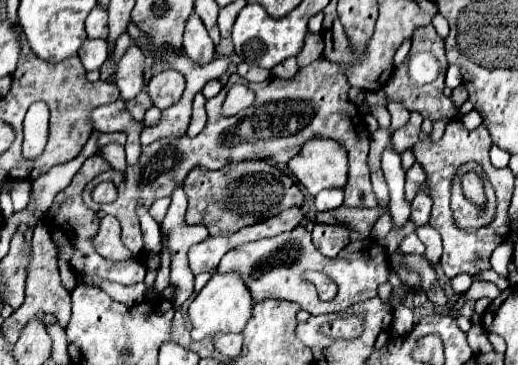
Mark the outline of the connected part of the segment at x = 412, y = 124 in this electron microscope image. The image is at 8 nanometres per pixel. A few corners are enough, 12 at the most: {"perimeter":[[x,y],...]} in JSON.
{"perimeter":[[412,112],[408,124],[394,132],[392,144],[404,152],[418,142],[422,120]]}

